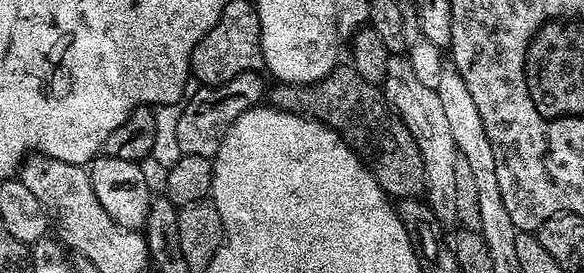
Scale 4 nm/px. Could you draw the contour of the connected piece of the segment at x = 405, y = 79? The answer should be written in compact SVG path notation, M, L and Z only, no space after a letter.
M406 55L391 56L384 82L384 96L391 109L401 117L410 138L418 145L426 176L425 200L431 211L440 219L456 218L456 159L458 148L452 139L448 118L444 116L444 103L440 103L437 89L424 87L412 71Z

